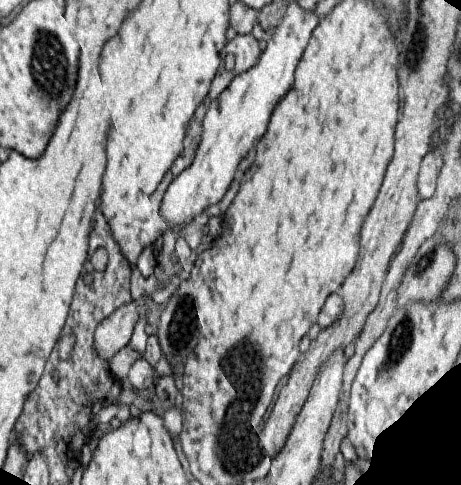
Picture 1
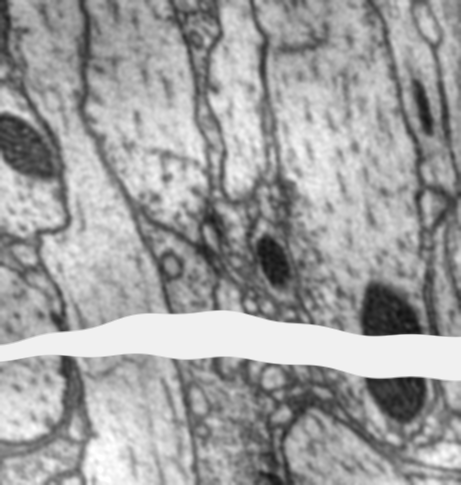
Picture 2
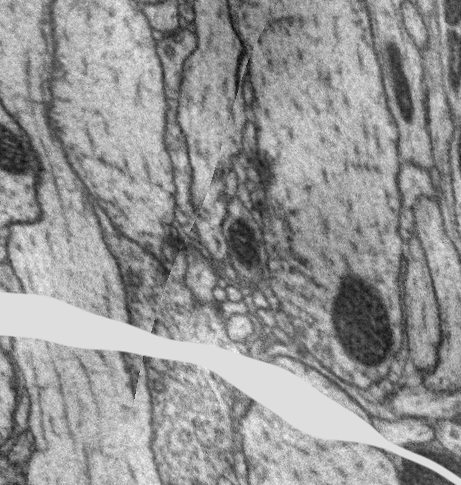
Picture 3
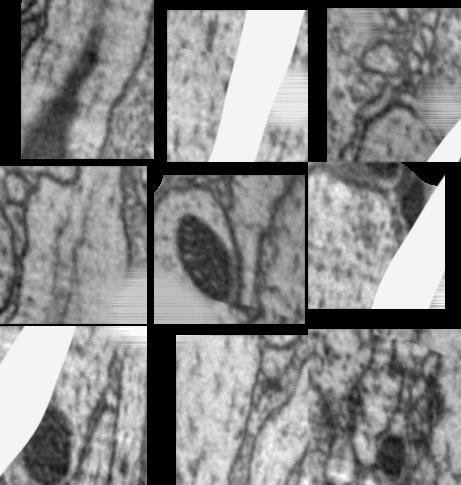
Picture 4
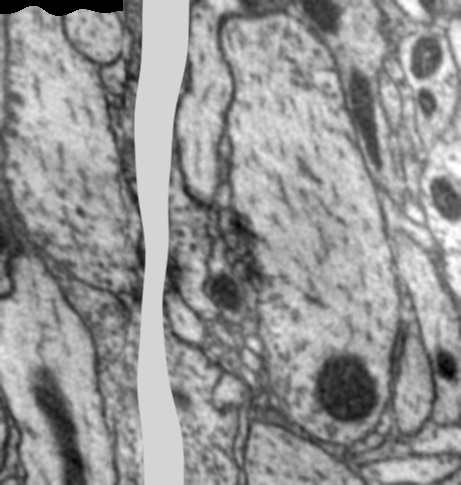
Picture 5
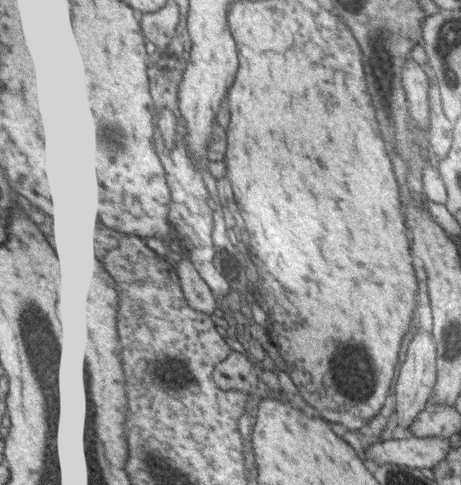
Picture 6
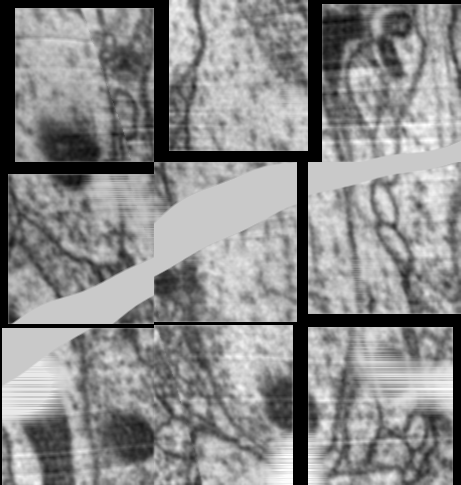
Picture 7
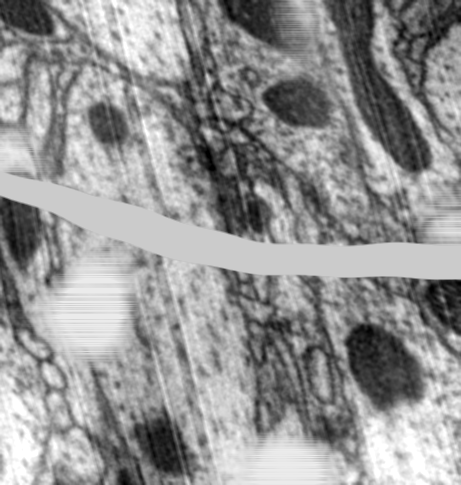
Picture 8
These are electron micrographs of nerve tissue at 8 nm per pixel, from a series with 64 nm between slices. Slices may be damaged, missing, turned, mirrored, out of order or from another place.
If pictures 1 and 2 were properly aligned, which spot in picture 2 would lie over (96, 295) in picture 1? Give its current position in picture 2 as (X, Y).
(194, 299)

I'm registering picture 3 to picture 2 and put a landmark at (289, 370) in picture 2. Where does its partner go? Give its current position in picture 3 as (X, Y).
(260, 320)

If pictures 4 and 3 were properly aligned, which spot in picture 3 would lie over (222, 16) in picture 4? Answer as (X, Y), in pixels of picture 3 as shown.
(327, 69)

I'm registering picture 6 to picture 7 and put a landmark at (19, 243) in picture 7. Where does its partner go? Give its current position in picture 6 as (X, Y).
(20, 220)

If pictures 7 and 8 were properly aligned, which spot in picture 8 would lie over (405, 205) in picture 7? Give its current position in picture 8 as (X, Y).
(29, 377)

